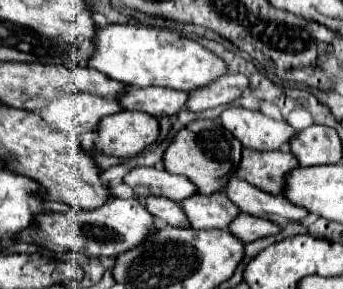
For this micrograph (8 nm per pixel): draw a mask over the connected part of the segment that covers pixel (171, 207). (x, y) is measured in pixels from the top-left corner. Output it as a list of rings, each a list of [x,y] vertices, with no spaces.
[[[149,195],[145,207],[147,207],[147,211],[149,211],[153,217],[157,217],[157,219],[163,221],[163,223],[169,223],[169,225],[173,225],[173,227],[189,227],[187,217],[183,217],[183,211],[181,211],[179,203],[171,201],[171,199]]]

